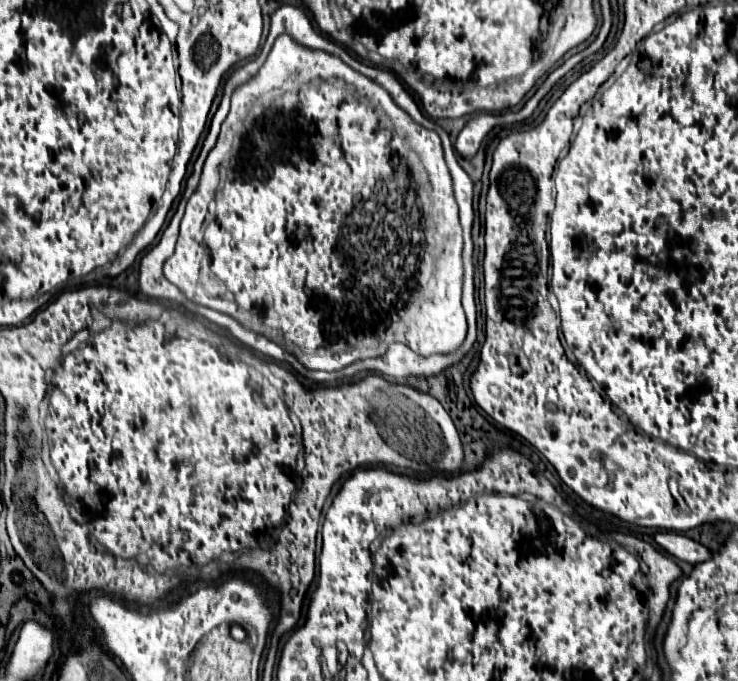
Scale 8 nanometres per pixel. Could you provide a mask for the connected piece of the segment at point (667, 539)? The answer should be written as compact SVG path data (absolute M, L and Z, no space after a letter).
M659 531L655 533L655 543L659 547L663 547L669 555L681 559L681 561L687 561L691 565L697 565L697 563L703 563L711 557L711 551L707 547L703 547L701 543L685 537L685 535L679 535L679 533L673 533L673 531Z

